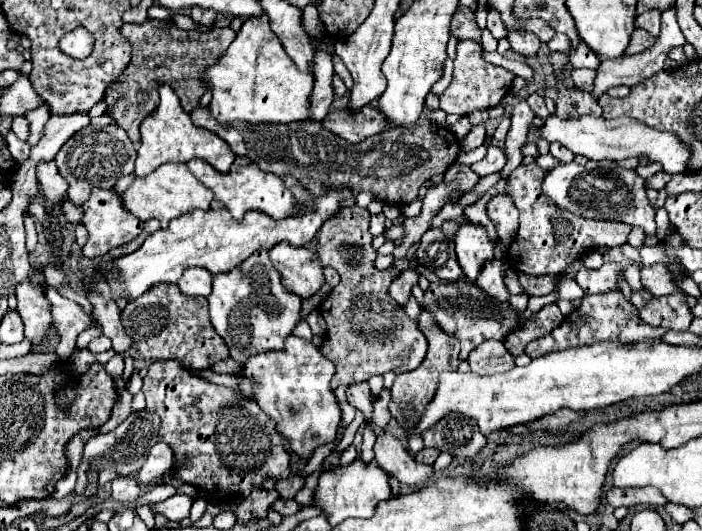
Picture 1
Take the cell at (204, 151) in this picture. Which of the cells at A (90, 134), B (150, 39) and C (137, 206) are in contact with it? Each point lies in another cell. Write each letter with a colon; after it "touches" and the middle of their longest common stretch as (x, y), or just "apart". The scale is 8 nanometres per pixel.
A: touches (136, 158)
B: touches (158, 104)
C: touches (160, 165)

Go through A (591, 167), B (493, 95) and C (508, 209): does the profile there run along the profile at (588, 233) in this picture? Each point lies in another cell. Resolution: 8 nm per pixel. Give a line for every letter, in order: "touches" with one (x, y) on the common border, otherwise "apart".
A: touches (575, 213)
B: apart
C: touches (518, 211)

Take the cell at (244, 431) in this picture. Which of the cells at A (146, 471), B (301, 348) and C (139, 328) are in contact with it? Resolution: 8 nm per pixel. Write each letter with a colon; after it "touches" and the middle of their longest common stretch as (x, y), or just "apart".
A: touches (171, 452)
B: touches (275, 422)
C: touches (169, 359)

